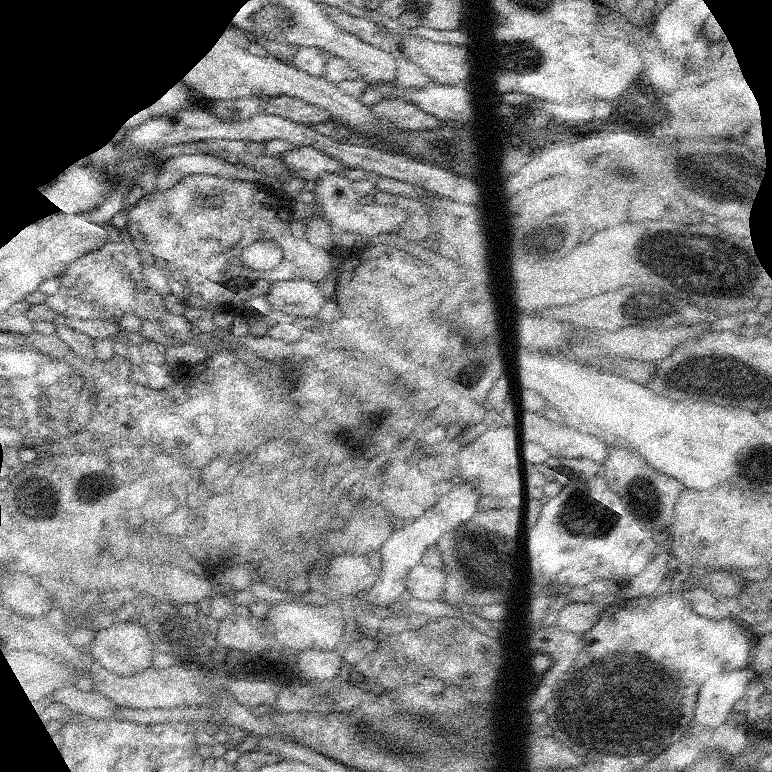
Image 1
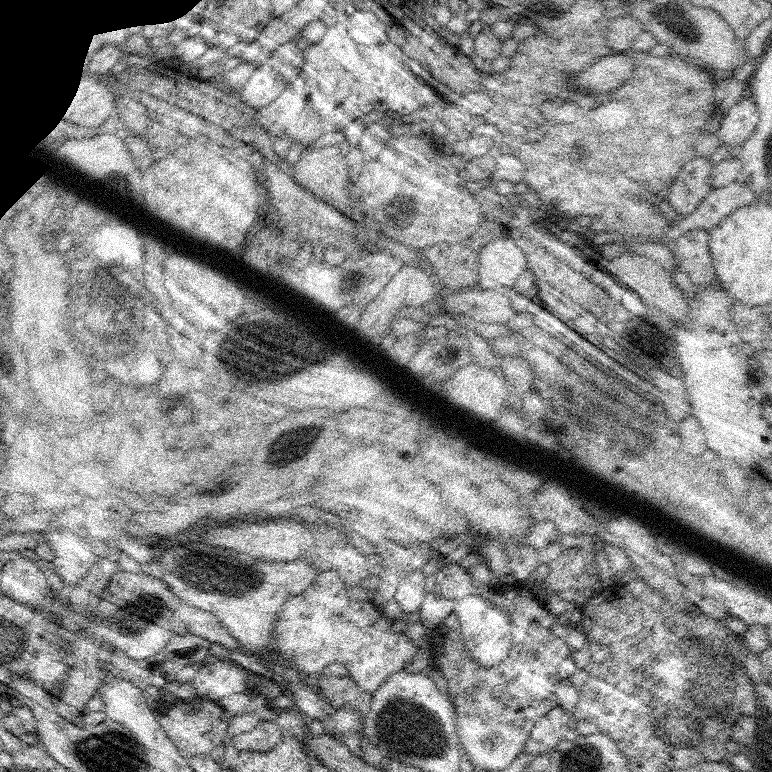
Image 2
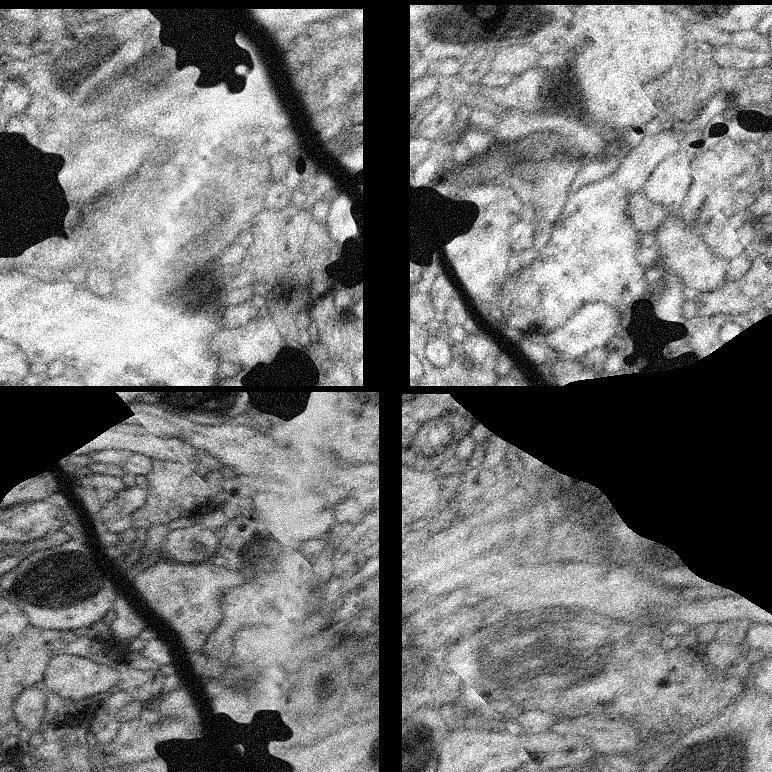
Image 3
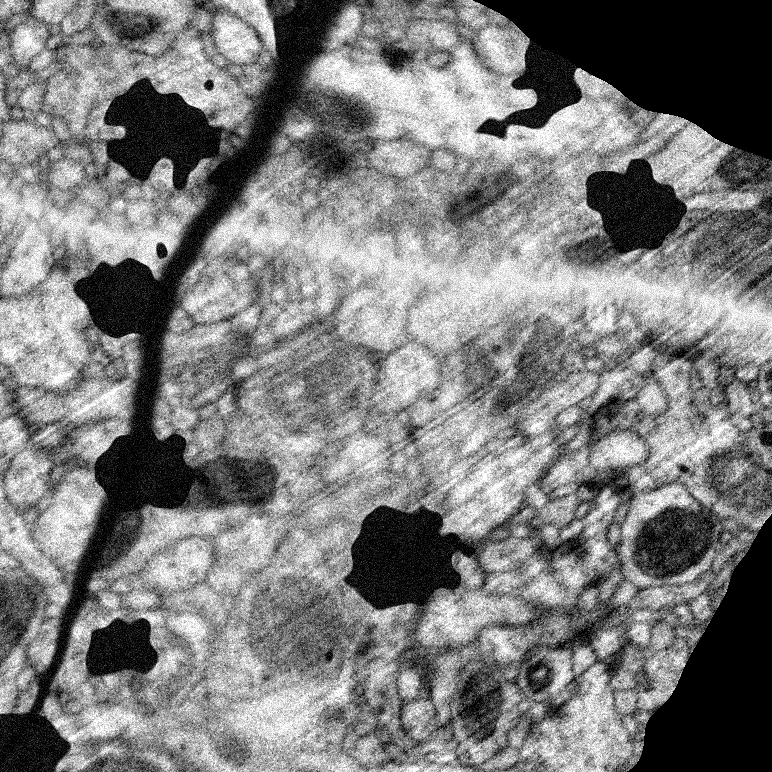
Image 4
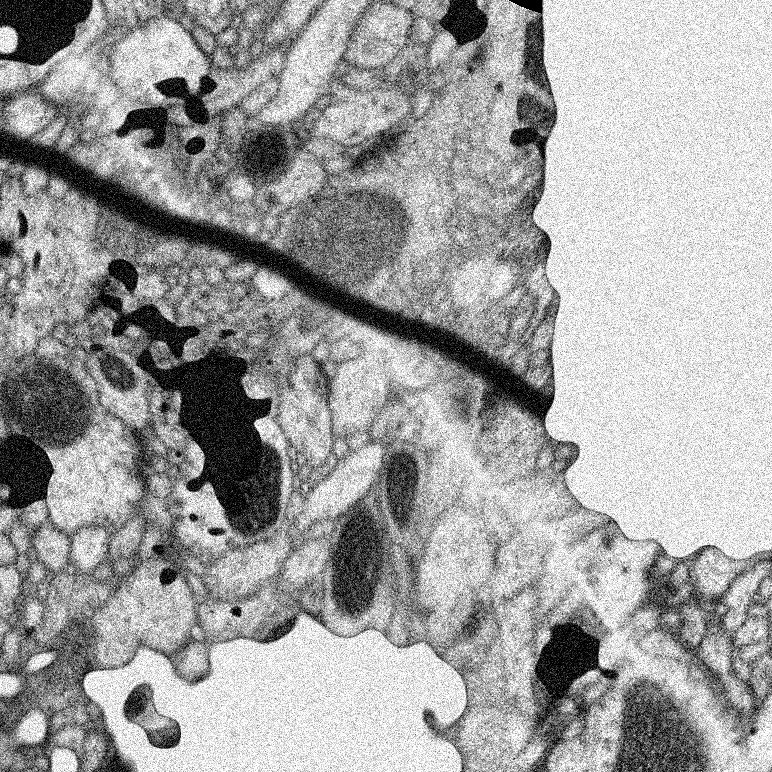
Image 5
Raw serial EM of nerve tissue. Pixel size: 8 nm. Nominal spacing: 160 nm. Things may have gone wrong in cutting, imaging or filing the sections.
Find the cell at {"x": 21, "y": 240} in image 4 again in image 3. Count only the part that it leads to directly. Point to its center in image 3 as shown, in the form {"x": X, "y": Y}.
{"x": 592, "y": 329}

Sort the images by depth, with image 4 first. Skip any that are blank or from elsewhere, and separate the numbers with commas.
4, 3, 2, 5, 1

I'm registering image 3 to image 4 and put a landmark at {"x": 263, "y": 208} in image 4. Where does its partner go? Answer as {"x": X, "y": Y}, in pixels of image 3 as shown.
{"x": 278, "y": 238}

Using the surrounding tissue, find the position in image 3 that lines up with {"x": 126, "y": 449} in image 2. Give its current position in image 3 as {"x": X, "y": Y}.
{"x": 435, "y": 594}

